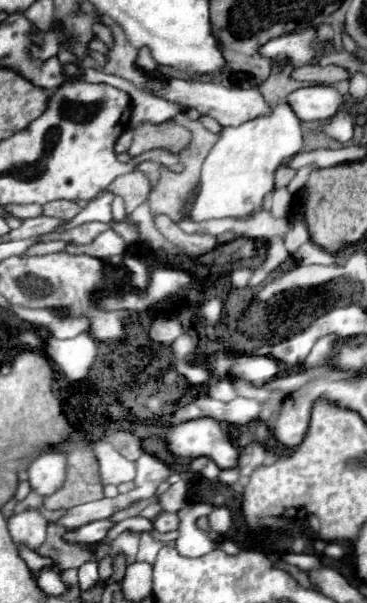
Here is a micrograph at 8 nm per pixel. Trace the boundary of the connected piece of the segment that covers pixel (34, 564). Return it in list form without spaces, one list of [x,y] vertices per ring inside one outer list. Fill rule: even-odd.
[[[21,546],[21,558],[23,558],[23,560],[25,560],[25,564],[31,568],[31,572],[33,572],[33,576],[35,576],[35,578],[37,578],[45,568],[51,568],[53,572],[63,574],[63,568],[59,568],[51,558],[41,556],[39,552],[35,552],[35,550],[27,548],[27,546]]]

